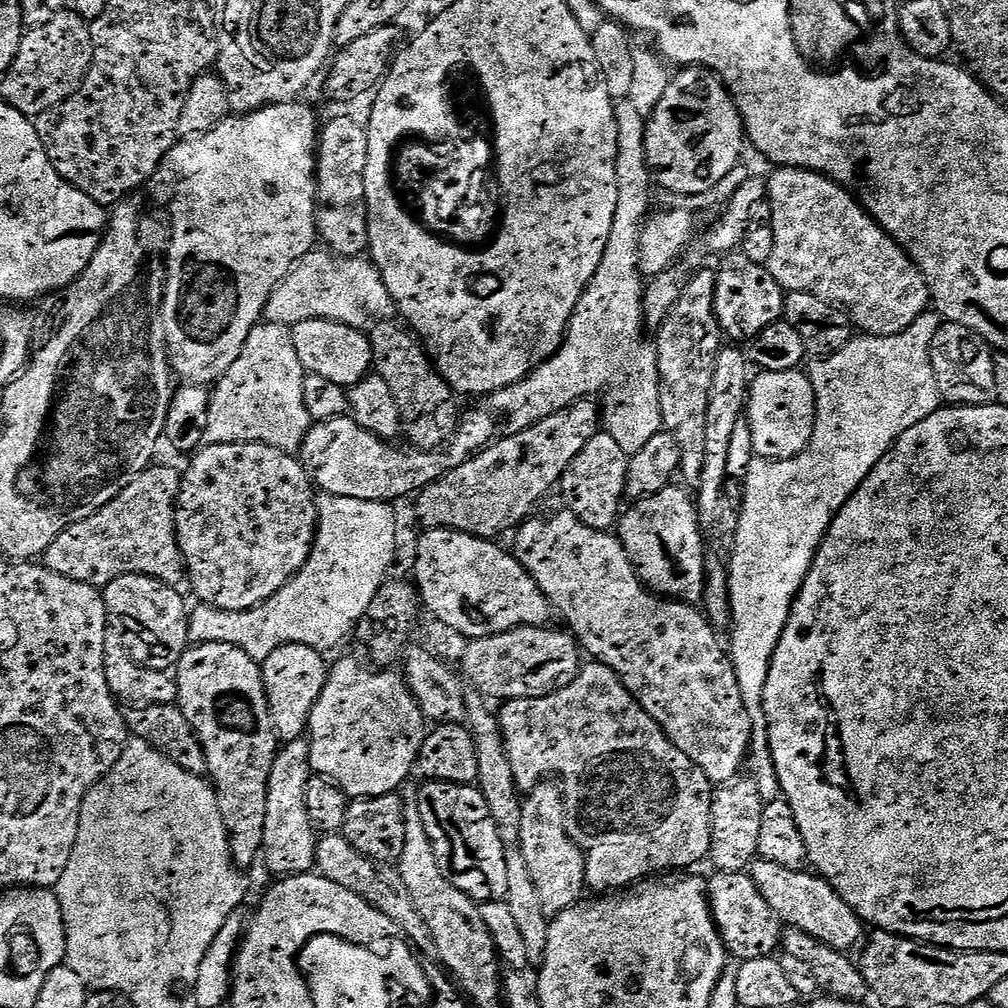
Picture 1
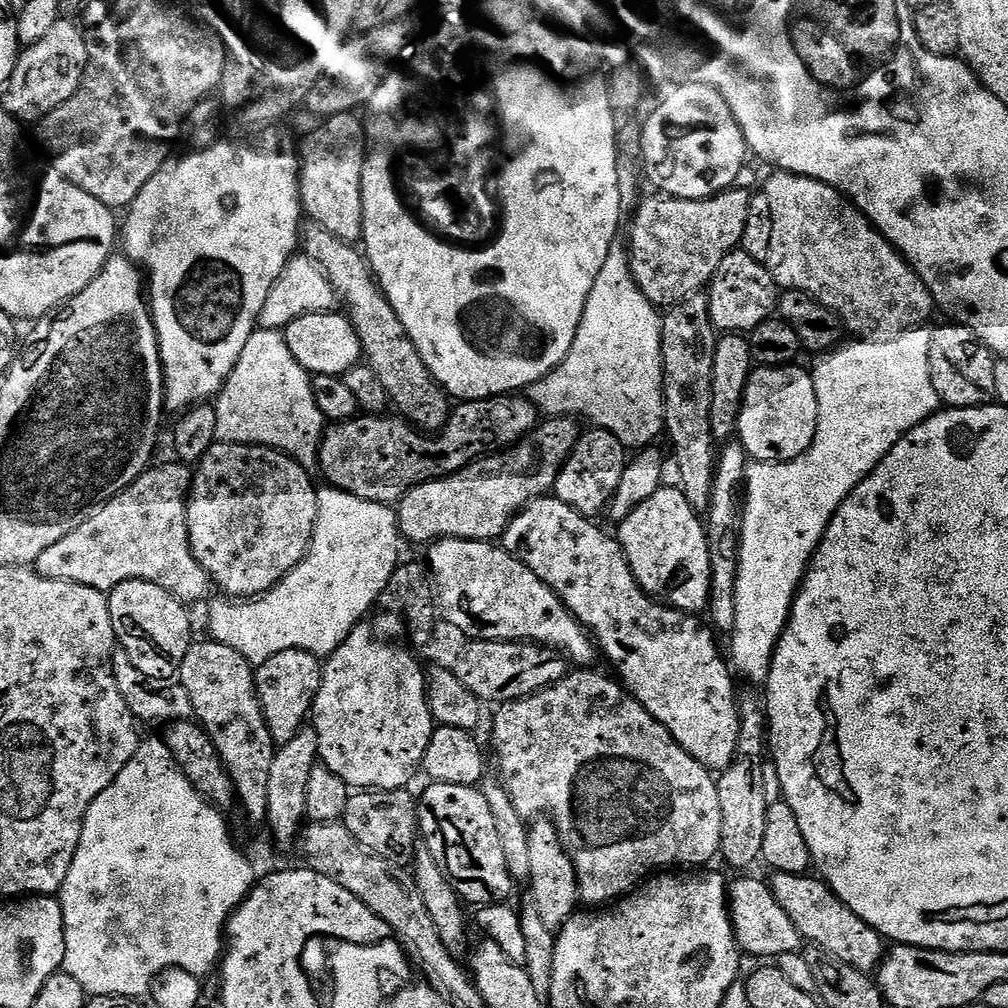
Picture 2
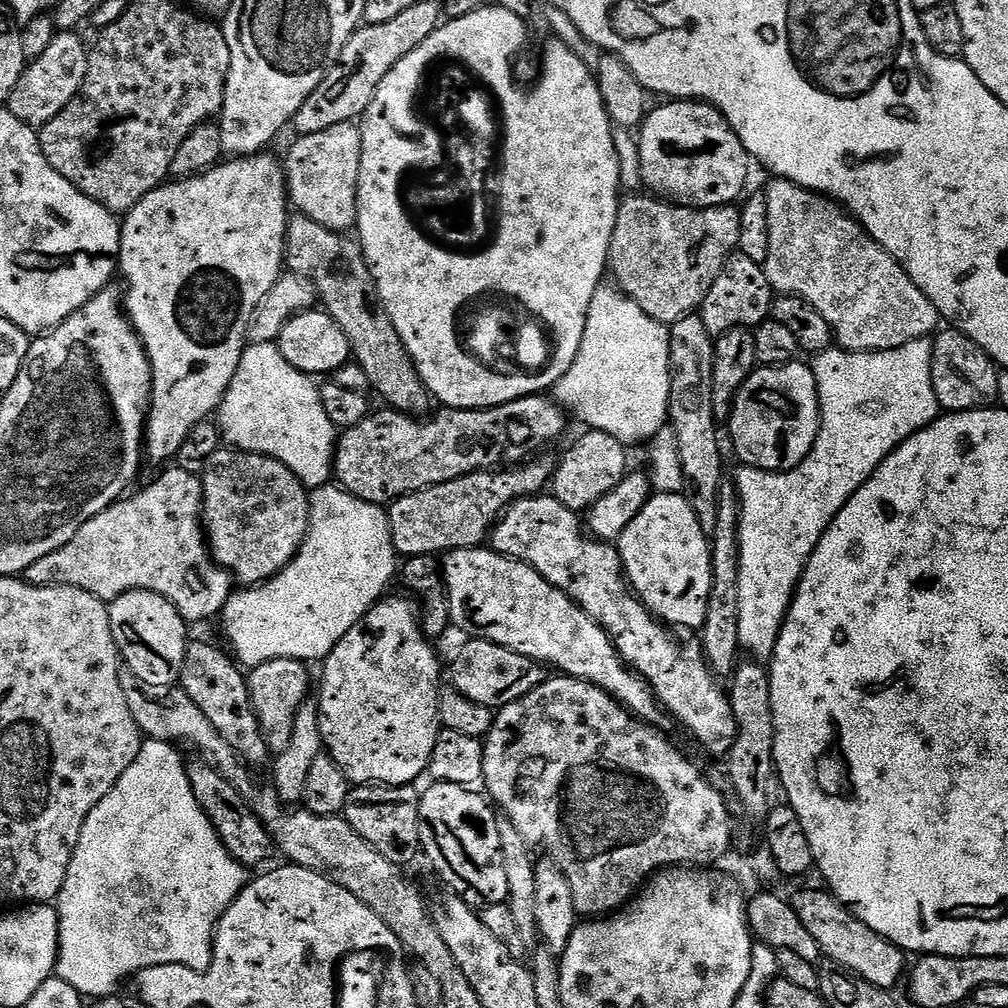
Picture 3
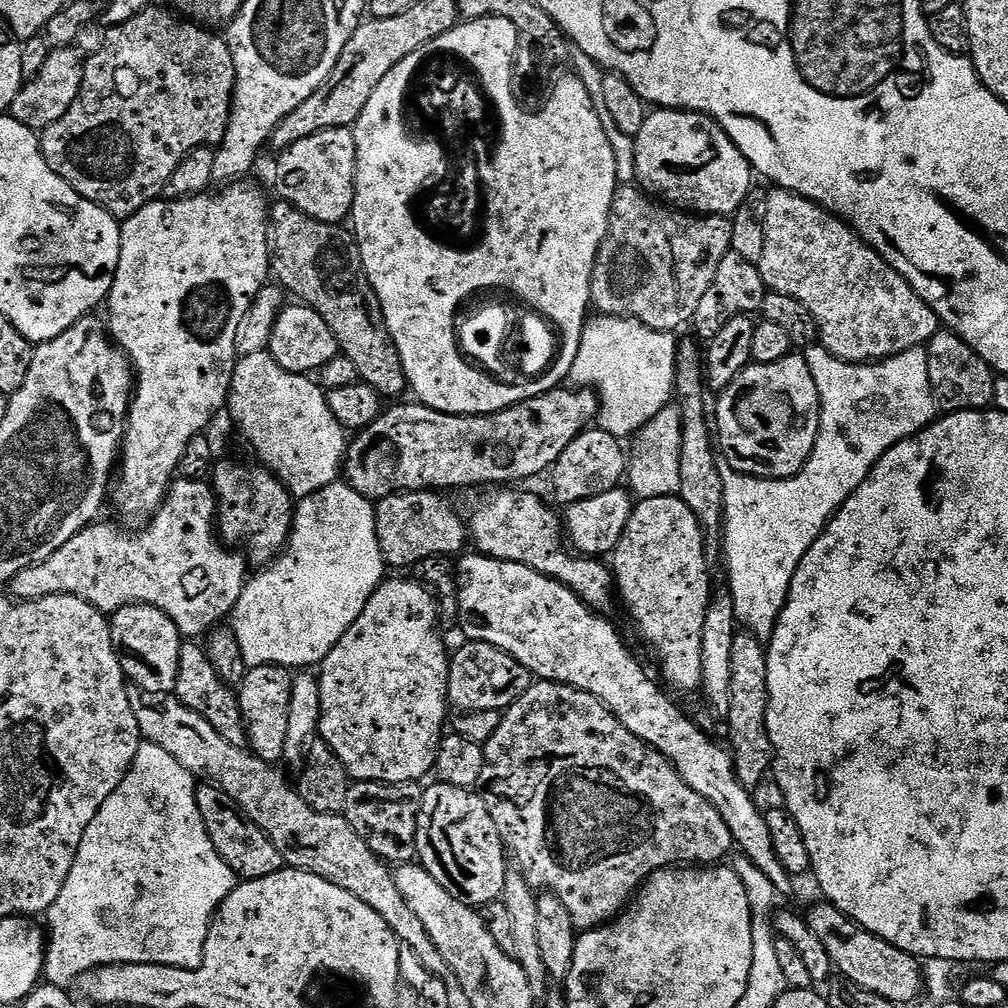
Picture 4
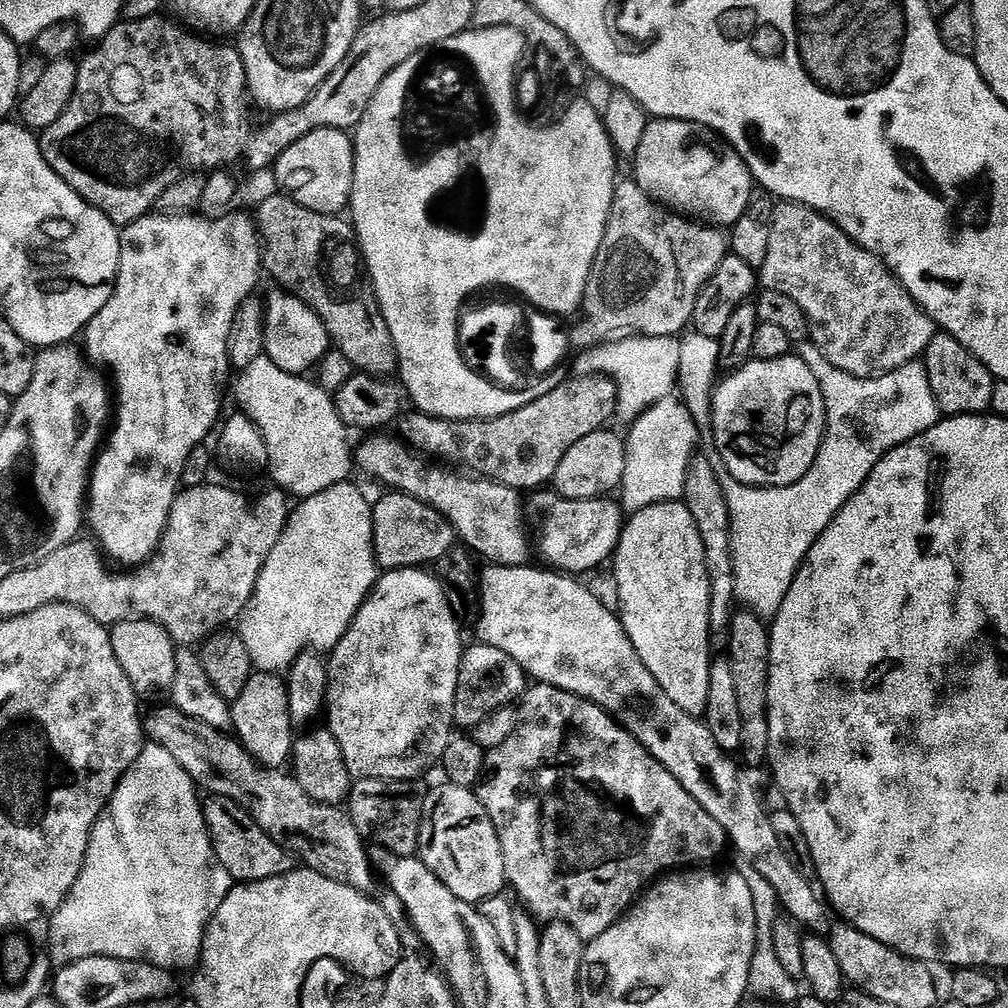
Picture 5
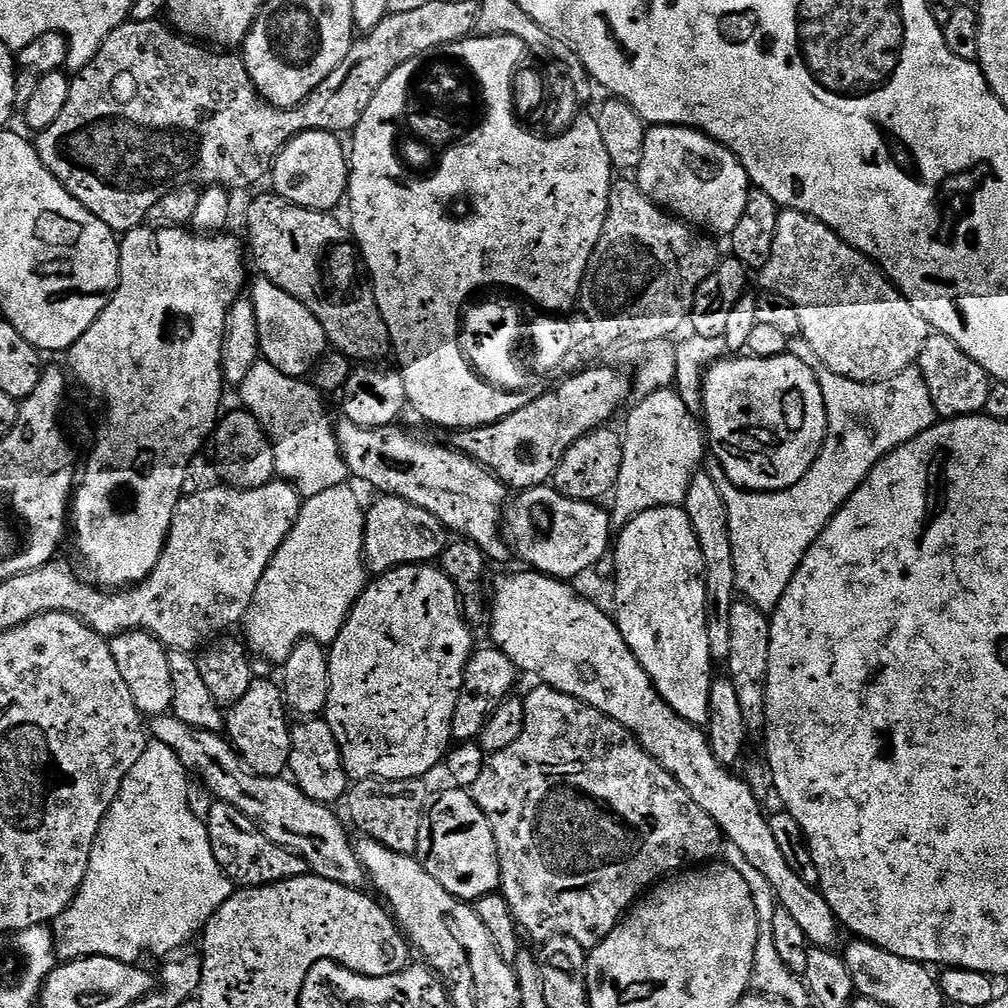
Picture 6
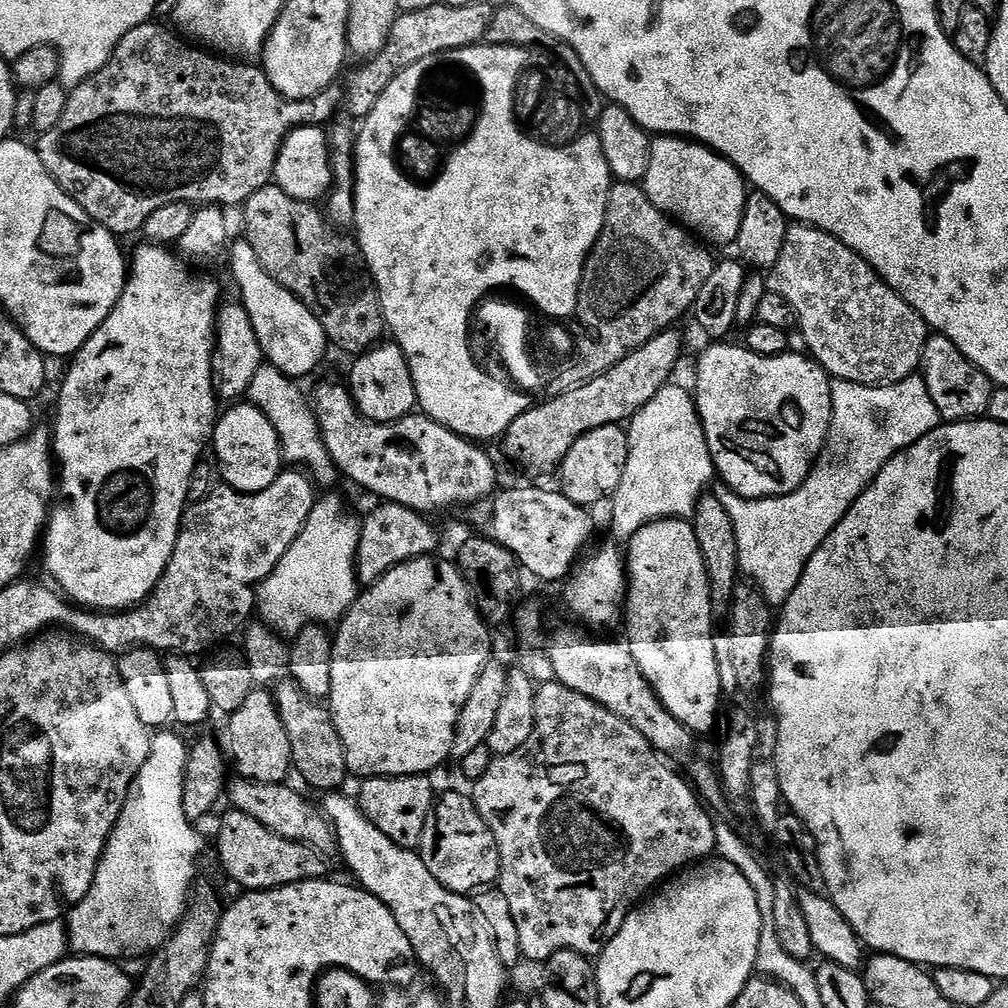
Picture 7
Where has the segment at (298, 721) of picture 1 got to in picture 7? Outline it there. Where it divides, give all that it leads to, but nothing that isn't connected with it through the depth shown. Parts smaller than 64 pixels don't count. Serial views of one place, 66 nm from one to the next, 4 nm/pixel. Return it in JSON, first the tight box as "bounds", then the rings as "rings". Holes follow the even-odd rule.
{"bounds":[227,690,293,784],"rings":[[[254,690],[246,698],[246,702],[239,706],[236,712],[227,717],[228,722],[228,748],[227,755],[232,755],[236,768],[245,780],[252,780],[255,784],[283,784],[293,771],[292,751],[290,750],[290,738],[286,734],[286,726],[282,726],[282,718],[276,709],[276,697],[268,690]]]}

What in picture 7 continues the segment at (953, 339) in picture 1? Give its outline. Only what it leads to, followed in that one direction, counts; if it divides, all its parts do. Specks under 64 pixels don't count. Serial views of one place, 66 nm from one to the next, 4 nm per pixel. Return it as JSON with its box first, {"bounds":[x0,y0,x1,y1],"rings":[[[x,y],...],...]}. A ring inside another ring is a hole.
{"bounds":[918,334,994,421],"rings":[[[939,334],[929,335],[924,343],[918,372],[926,382],[926,390],[938,410],[941,421],[974,420],[987,413],[994,385],[981,368],[974,367],[962,354],[962,350],[958,350],[958,346],[950,342],[950,338]]]}

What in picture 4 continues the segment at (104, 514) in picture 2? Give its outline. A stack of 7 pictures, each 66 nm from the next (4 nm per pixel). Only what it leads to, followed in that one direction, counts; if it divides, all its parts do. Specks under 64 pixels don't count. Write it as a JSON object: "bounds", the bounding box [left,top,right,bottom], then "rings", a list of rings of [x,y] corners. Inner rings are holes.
{"bounds":[11,479,250,638],"rings":[[[177,479],[152,519],[139,530],[132,530],[136,532],[119,528],[124,527],[119,523],[100,523],[89,524],[74,534],[66,546],[50,554],[50,558],[19,572],[12,579],[11,595],[17,600],[37,600],[54,594],[70,594],[90,602],[90,606],[105,614],[117,612],[131,604],[149,604],[169,616],[184,638],[203,637],[231,617],[250,579],[250,564],[243,555],[225,546],[218,535],[218,501],[211,483]]]}

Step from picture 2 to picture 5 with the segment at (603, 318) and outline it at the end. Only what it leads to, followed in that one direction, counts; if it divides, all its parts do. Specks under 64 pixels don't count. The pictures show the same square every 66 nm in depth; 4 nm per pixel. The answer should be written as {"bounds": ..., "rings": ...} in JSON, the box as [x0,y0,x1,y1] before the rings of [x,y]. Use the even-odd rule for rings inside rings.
{"bounds":[574,334,680,422],"rings":[[[628,334],[580,352],[575,357],[574,368],[582,376],[609,376],[616,384],[616,416],[631,422],[659,400],[673,395],[679,374],[680,343],[675,336]]]}

